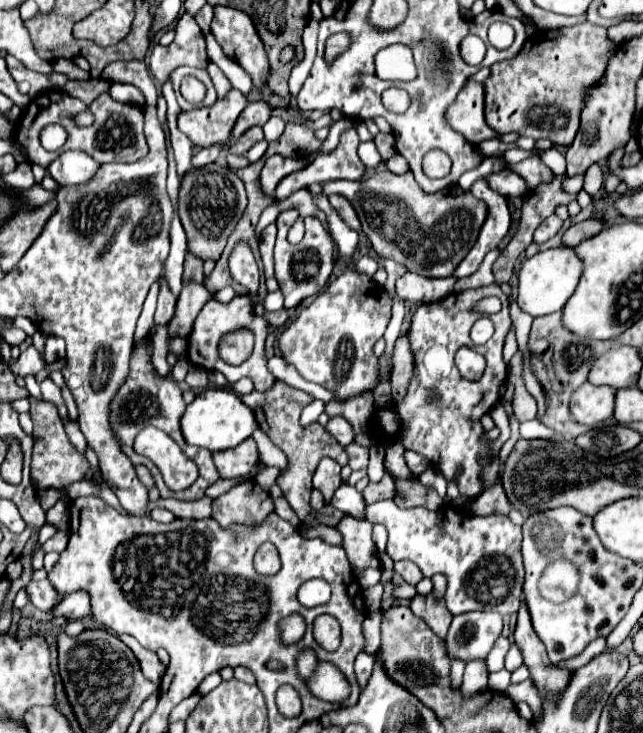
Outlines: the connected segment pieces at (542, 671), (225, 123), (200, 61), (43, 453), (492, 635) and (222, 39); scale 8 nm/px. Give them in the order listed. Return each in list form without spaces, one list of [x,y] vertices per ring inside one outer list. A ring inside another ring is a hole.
[[[523,599],[519,615],[517,615],[517,629],[515,629],[515,643],[521,647],[525,665],[531,671],[531,679],[537,683],[543,691],[559,691],[563,685],[567,685],[571,673],[565,669],[555,667],[547,659],[547,651],[543,641],[535,635],[535,629],[531,625],[531,615],[527,611],[527,603]]]
[[[231,89],[223,101],[217,101],[211,107],[182,111],[177,117],[177,127],[199,147],[225,143],[223,151],[229,151],[231,143],[227,137],[245,107],[246,96]]]
[[[185,13],[175,27],[175,41],[169,46],[157,44],[149,57],[149,69],[151,73],[165,83],[173,69],[187,65],[187,67],[199,67],[207,69],[207,49],[205,49],[205,35],[201,33],[197,21]]]
[[[33,397],[31,401],[31,417],[33,417],[33,439],[35,439],[35,447],[33,447],[33,461],[31,461],[31,481],[33,485],[41,491],[41,489],[63,489],[75,481],[81,481],[83,475],[89,471],[89,463],[83,455],[79,455],[75,451],[75,447],[71,445],[71,441],[67,439],[67,433],[63,429],[61,417],[57,413],[57,407],[53,403],[47,401],[35,401]]]
[[[473,611],[455,615],[445,637],[447,657],[461,659],[465,663],[473,659],[485,659],[499,639],[503,619],[499,613]]]
[[[215,7],[215,17],[211,23],[211,33],[215,35],[217,43],[223,47],[225,55],[233,61],[237,61],[247,73],[249,77],[253,77],[253,85],[255,87],[265,87],[265,81],[269,77],[269,65],[267,65],[267,53],[263,47],[263,41],[259,39],[251,17],[247,17],[247,13],[233,9],[233,7]]]

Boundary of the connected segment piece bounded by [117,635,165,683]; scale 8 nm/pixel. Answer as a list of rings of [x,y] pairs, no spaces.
[[[117,635],[117,637],[135,653],[135,657],[137,657],[139,663],[141,663],[143,675],[145,675],[149,681],[161,683],[161,677],[163,677],[163,673],[165,673],[165,665],[157,659],[157,655],[155,655],[153,651],[143,649],[131,635]]]

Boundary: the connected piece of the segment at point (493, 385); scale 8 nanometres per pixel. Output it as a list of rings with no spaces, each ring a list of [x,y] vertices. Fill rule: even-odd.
[[[487,285],[477,289],[467,289],[461,293],[451,293],[441,301],[435,303],[423,303],[417,307],[417,311],[411,317],[411,325],[407,329],[407,339],[413,353],[413,365],[415,373],[409,381],[405,401],[391,403],[383,409],[375,409],[371,417],[371,435],[389,443],[401,441],[405,449],[413,449],[429,459],[429,463],[441,471],[447,479],[453,479],[455,473],[461,469],[461,485],[459,491],[463,495],[475,497],[481,493],[481,481],[479,473],[483,467],[477,463],[477,455],[485,453],[489,455],[487,441],[481,441],[483,427],[479,419],[491,411],[491,407],[499,399],[499,385],[507,379],[507,365],[503,361],[503,343],[511,329],[511,317],[509,317],[509,301],[507,295],[499,289],[499,285]],[[487,295],[497,295],[503,303],[501,311],[495,315],[487,315],[493,325],[495,333],[491,337],[491,343],[485,343],[481,347],[473,345],[469,339],[469,331],[473,323],[483,317],[479,313],[471,313],[471,305]],[[459,347],[471,347],[473,351],[481,353],[487,361],[485,373],[477,381],[465,379],[459,369],[455,367],[455,353]],[[437,391],[441,395],[439,403],[429,403],[429,393]]]

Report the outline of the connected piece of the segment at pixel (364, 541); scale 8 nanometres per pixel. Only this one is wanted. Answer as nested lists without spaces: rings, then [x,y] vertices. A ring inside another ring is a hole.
[[[347,517],[337,525],[337,531],[343,535],[343,549],[349,557],[349,563],[355,575],[359,575],[367,567],[373,567],[373,569],[381,567],[379,553],[371,539],[373,525],[369,521]]]

